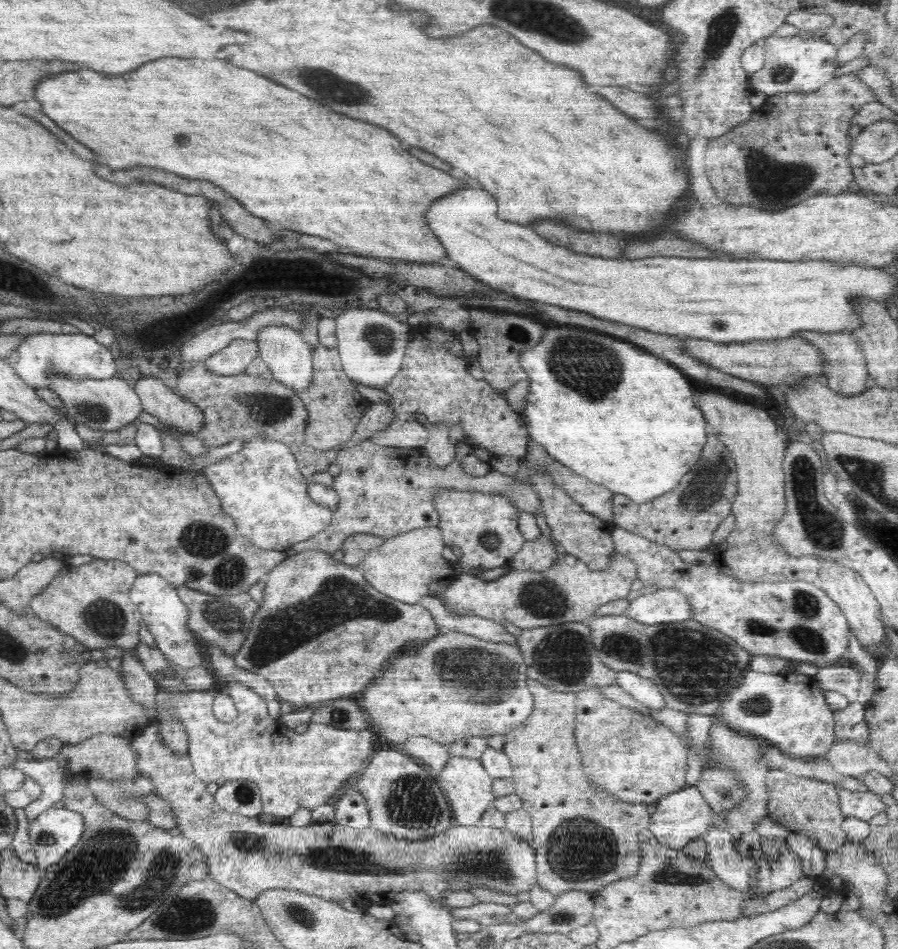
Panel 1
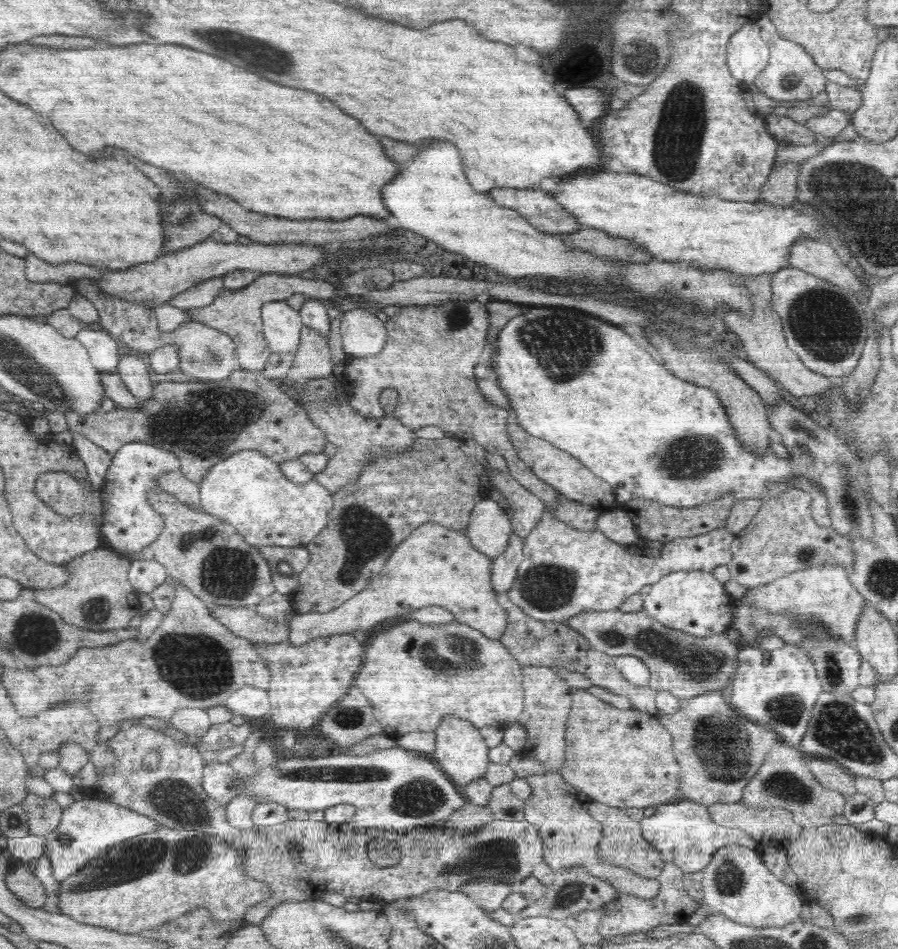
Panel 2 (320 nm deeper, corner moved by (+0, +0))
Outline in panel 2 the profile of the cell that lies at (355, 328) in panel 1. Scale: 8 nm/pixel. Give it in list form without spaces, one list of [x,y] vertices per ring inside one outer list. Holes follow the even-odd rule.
[[[362,307],[348,310],[340,320],[340,340],[346,354],[355,358],[378,354],[385,345],[385,324]]]

